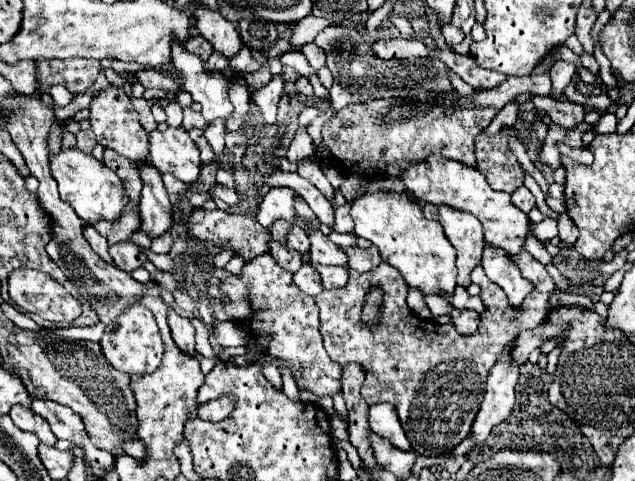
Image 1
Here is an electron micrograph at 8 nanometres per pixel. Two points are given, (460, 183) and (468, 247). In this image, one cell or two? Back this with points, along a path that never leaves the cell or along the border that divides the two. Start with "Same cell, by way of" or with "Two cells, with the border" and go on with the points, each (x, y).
Two cells, with the border (424, 203), (446, 204), (451, 208), (470, 212), (482, 224), (486, 241)

